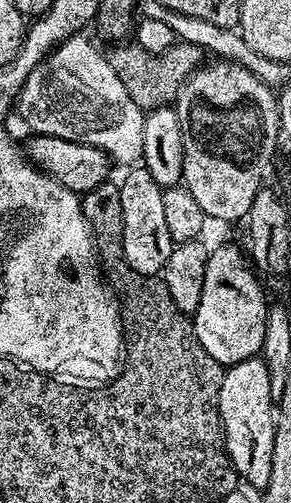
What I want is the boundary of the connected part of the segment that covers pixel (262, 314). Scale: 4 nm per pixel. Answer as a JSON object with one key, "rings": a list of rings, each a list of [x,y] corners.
{"rings":[[[220,244],[209,251],[206,282],[202,282],[202,302],[198,302],[198,310],[194,314],[198,342],[202,342],[202,346],[206,346],[206,354],[210,354],[210,358],[214,358],[222,366],[231,366],[257,355],[261,351],[266,335],[270,301],[264,297],[264,288],[260,285],[259,278],[255,276],[257,273],[250,267],[249,257],[241,252],[232,244]]]}

